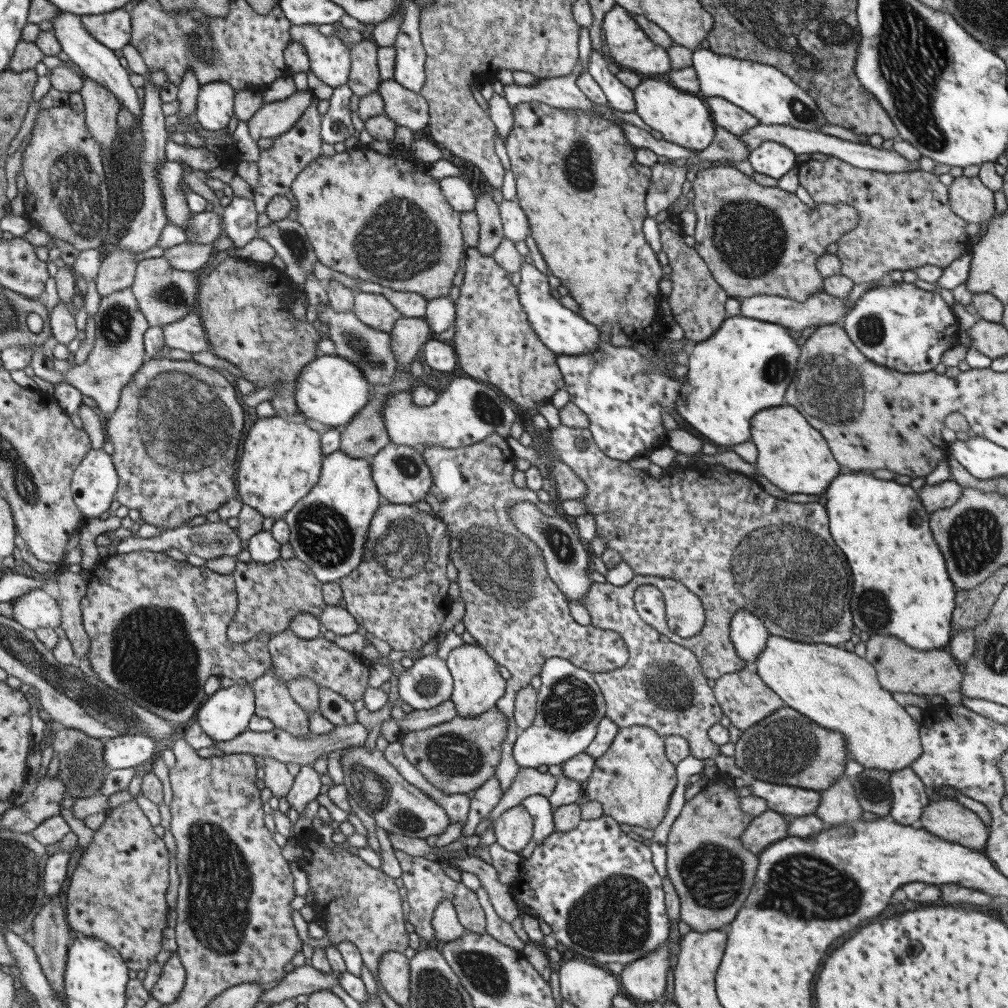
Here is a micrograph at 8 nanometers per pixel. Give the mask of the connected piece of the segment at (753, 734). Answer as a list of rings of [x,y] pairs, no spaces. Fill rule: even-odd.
[[[788,705],[743,731],[734,745],[736,766],[756,780],[813,791],[830,788],[845,774],[849,758],[847,740],[841,732],[820,728]]]

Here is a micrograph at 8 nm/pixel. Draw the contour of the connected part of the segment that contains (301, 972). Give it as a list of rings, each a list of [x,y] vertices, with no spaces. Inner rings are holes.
[[[304,965],[288,972],[276,987],[265,990],[259,1001],[273,1005],[286,999],[295,1000],[300,994],[311,995],[313,992],[328,991],[338,985],[339,974],[335,971],[323,973],[312,965]]]

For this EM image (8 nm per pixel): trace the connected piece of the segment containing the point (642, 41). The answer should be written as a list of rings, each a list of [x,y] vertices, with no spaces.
[[[616,4],[605,14],[603,28],[606,46],[610,51],[609,58],[623,70],[634,71],[644,78],[659,78],[664,77],[672,69],[667,50],[652,42],[623,6]]]

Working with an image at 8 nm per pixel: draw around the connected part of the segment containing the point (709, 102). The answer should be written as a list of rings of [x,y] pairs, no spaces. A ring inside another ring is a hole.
[[[711,96],[703,99],[714,125],[722,127],[738,137],[759,124],[759,121],[754,116],[746,113],[744,109],[731,104],[721,96]]]

